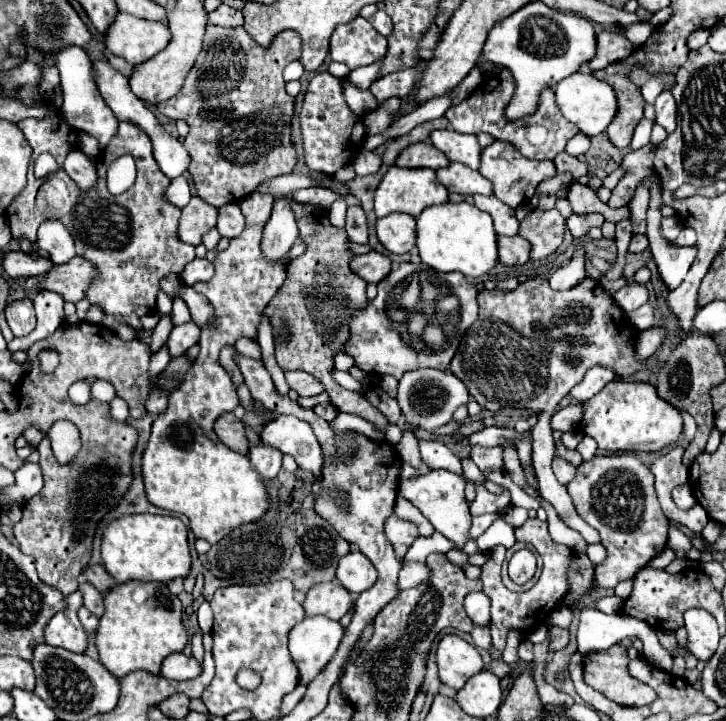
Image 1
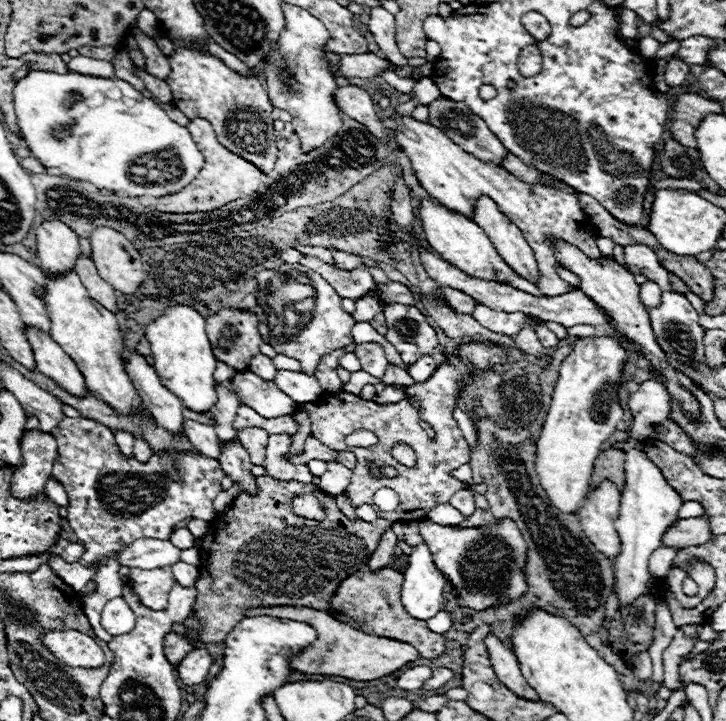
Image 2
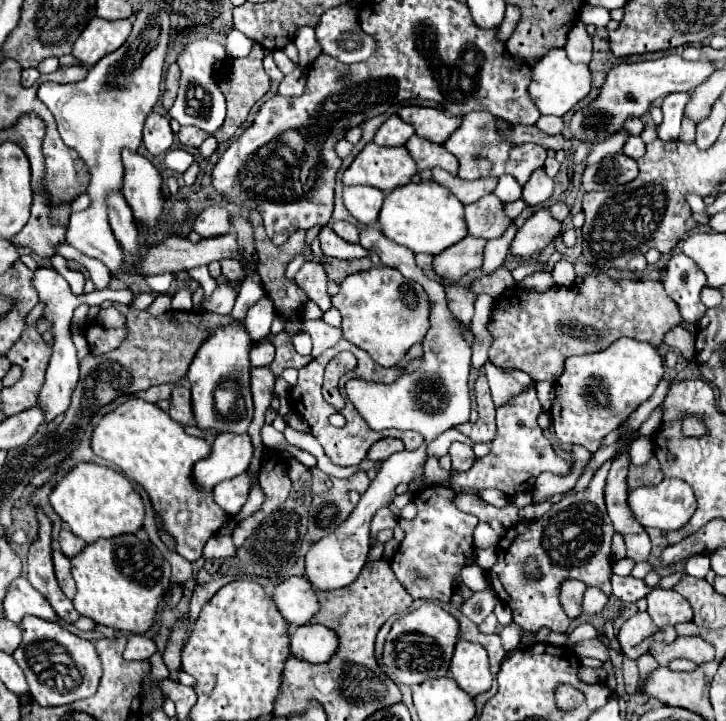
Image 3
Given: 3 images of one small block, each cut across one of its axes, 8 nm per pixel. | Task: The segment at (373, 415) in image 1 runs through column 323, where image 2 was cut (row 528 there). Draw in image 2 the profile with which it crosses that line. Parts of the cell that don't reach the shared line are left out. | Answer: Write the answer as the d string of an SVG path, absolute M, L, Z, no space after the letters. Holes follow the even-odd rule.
M268 476L256 478L256 492L242 492L222 514L208 522L206 534L200 538L200 580L196 584L198 596L194 602L194 620L198 622L196 638L188 634L170 632L164 638L164 654L172 666L188 654L188 650L196 648L196 640L204 644L220 644L224 634L240 622L248 608L270 608L270 606L306 606L316 610L328 610L330 598L336 592L336 586L348 578L348 574L360 570L368 564L372 552L380 542L380 534L384 528L392 526L388 520L364 522L364 520L350 520L338 508L334 497L320 492L314 484L304 482L276 482ZM298 494L316 494L316 498L324 506L326 518L324 520L306 520L292 512L292 498Z

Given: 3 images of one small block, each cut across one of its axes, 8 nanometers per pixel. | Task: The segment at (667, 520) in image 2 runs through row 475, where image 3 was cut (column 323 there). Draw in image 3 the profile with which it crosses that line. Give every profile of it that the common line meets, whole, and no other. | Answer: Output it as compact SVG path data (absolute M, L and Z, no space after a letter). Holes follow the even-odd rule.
M304 624L290 638L292 654L300 660L322 664L336 652L336 632L320 624Z

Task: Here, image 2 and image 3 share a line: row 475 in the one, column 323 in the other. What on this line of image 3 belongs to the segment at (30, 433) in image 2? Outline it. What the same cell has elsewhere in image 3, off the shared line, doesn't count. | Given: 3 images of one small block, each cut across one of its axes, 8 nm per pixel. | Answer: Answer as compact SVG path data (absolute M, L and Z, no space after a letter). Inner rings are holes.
M342 4L324 12L316 26L316 40L326 54L344 64L368 60L378 48L376 38L360 28L354 4Z

